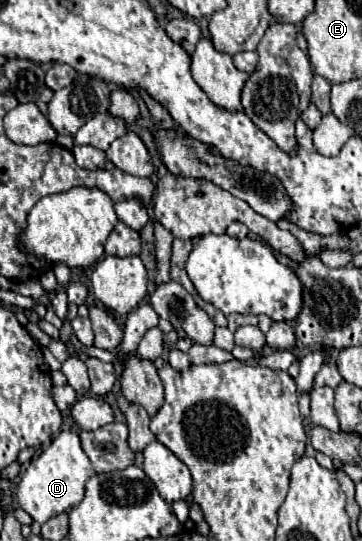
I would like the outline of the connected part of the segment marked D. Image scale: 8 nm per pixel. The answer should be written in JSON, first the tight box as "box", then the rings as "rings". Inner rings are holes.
{"box":[16,430,94,524],"rings":[[[62,430],[52,444],[26,468],[24,476],[18,482],[16,498],[18,504],[34,518],[34,522],[44,524],[48,518],[68,512],[84,498],[84,484],[94,474],[90,458],[80,446],[80,438],[74,430]]]}

